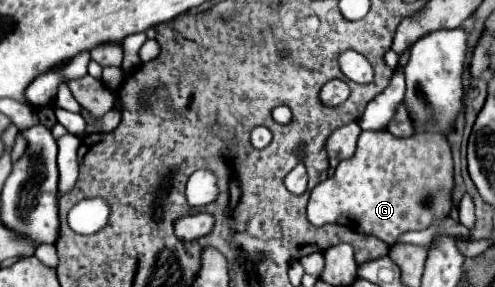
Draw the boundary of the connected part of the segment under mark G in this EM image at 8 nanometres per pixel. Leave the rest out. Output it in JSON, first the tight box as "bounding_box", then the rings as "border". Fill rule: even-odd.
{"bounding_box":[309,131,453,245],"border":[[[363,131],[359,135],[357,151],[335,169],[335,175],[321,181],[309,197],[309,221],[317,227],[327,223],[341,223],[347,229],[375,235],[393,245],[403,233],[429,227],[435,219],[449,215],[453,193],[453,159],[445,135],[419,131],[413,137],[399,139],[389,131]]]}

